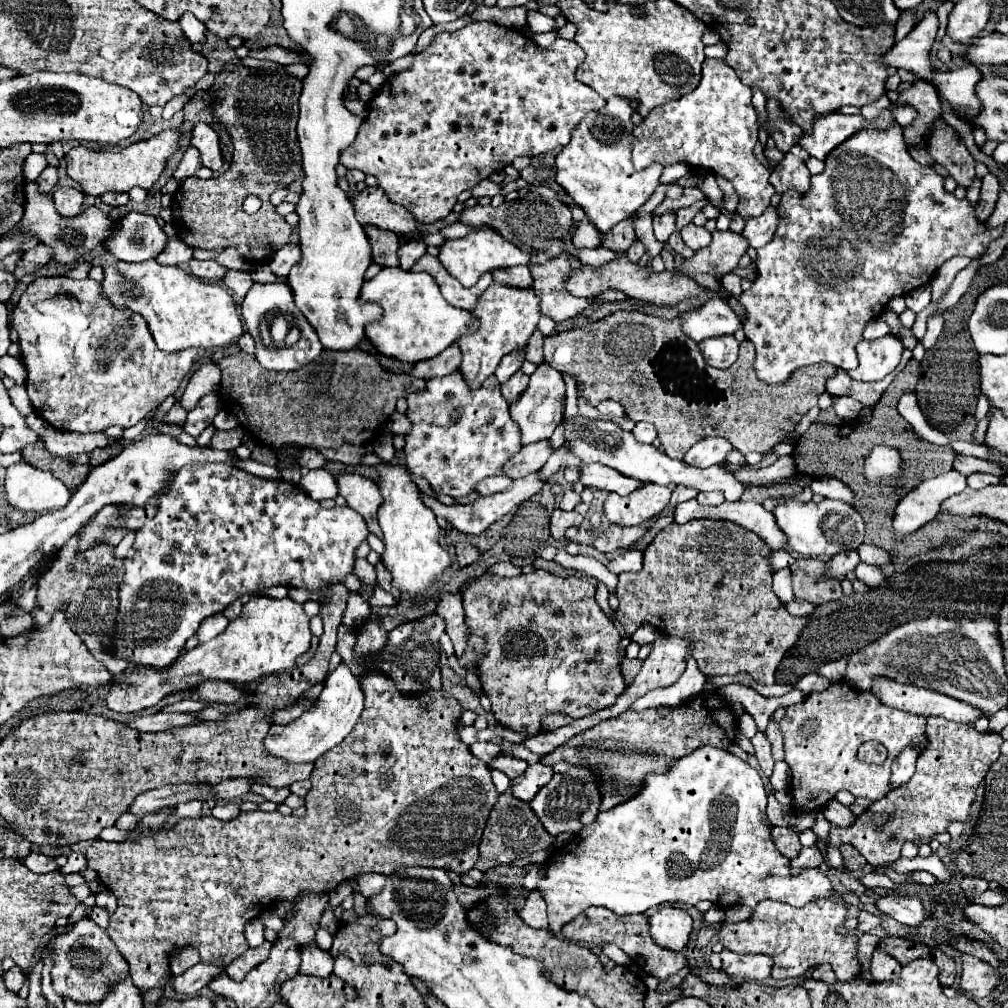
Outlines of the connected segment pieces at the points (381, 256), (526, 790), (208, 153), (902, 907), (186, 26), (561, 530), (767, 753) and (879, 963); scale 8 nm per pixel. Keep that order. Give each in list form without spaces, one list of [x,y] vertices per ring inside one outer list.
[[[364,225],[364,231],[374,241],[372,243],[374,263],[380,263],[382,267],[396,267],[398,265],[396,251],[400,247],[400,237],[394,231],[378,229],[374,225]]]
[[[544,763],[530,765],[524,771],[524,775],[512,779],[512,795],[522,801],[532,801],[532,797],[552,779],[552,775],[554,775],[552,767]]]
[[[196,123],[192,133],[192,145],[202,153],[202,165],[220,171],[222,169],[222,153],[220,153],[220,139],[212,125]]]
[[[886,895],[882,899],[878,899],[876,903],[878,911],[896,919],[898,923],[904,925],[920,925],[924,923],[926,917],[926,909],[922,905],[922,901],[918,897],[900,897],[900,895]]]
[[[184,13],[178,21],[180,21],[180,27],[182,27],[182,31],[190,43],[202,43],[206,39],[204,37],[204,33],[206,33],[204,23],[198,21],[196,17],[192,17],[192,13]]]
[[[554,509],[552,517],[550,517],[550,533],[556,541],[564,541],[566,539],[566,531],[570,525],[580,525],[582,523],[582,515],[578,515],[576,511],[562,511],[562,509]]]
[[[758,731],[754,737],[752,737],[752,745],[756,749],[756,759],[760,763],[760,769],[764,771],[766,777],[772,775],[772,767],[774,767],[774,759],[772,759],[772,745],[766,737],[766,733]]]
[[[876,949],[870,963],[870,971],[874,975],[874,981],[890,981],[900,975],[902,967],[896,967],[896,961],[890,955]]]

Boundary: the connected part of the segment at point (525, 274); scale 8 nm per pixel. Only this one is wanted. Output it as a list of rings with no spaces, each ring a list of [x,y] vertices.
[[[526,265],[508,267],[508,269],[492,269],[494,281],[500,281],[504,285],[512,287],[532,287],[532,275]]]

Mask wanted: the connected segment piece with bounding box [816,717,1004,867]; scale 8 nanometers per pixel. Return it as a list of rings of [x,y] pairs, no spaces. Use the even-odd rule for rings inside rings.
[[[928,717],[926,735],[928,745],[918,757],[912,779],[892,789],[884,799],[872,803],[850,827],[842,829],[832,825],[828,841],[816,841],[820,851],[826,853],[828,847],[852,843],[868,863],[878,867],[882,863],[898,861],[902,857],[900,849],[904,841],[934,839],[938,833],[946,833],[950,823],[966,823],[970,819],[978,785],[984,781],[990,765],[1000,757],[1000,745],[1004,739],[1000,733],[980,733],[972,723],[956,723],[942,717]]]

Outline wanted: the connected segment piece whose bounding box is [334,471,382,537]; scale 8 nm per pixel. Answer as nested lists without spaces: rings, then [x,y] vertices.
[[[348,471],[338,473],[334,479],[338,485],[338,493],[346,499],[346,503],[352,509],[356,509],[364,517],[370,533],[382,537],[376,519],[376,511],[380,505],[380,489],[376,489],[376,483],[368,477],[362,477],[358,473],[348,473]]]

